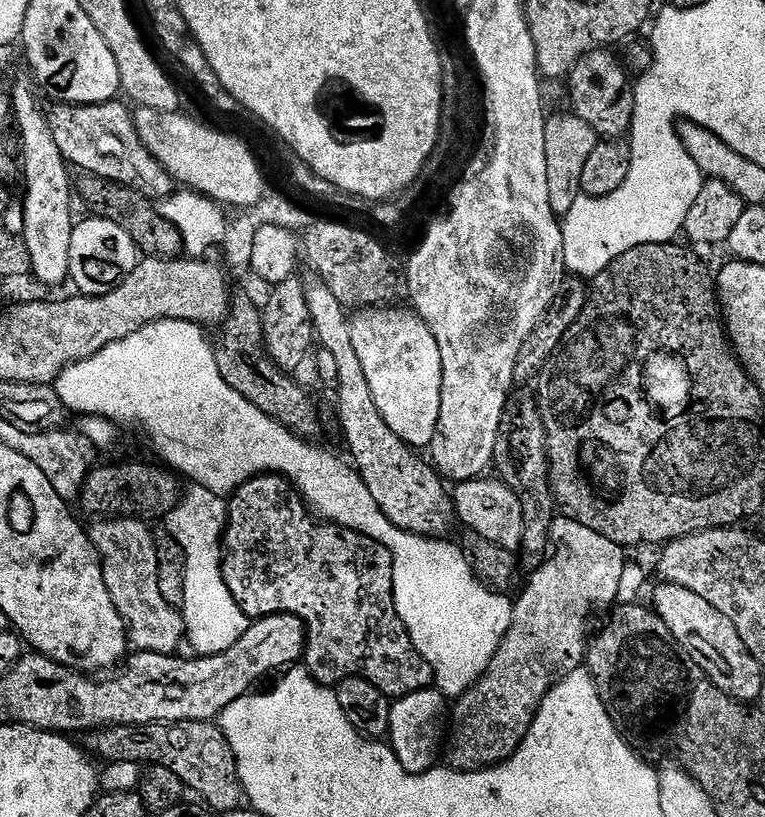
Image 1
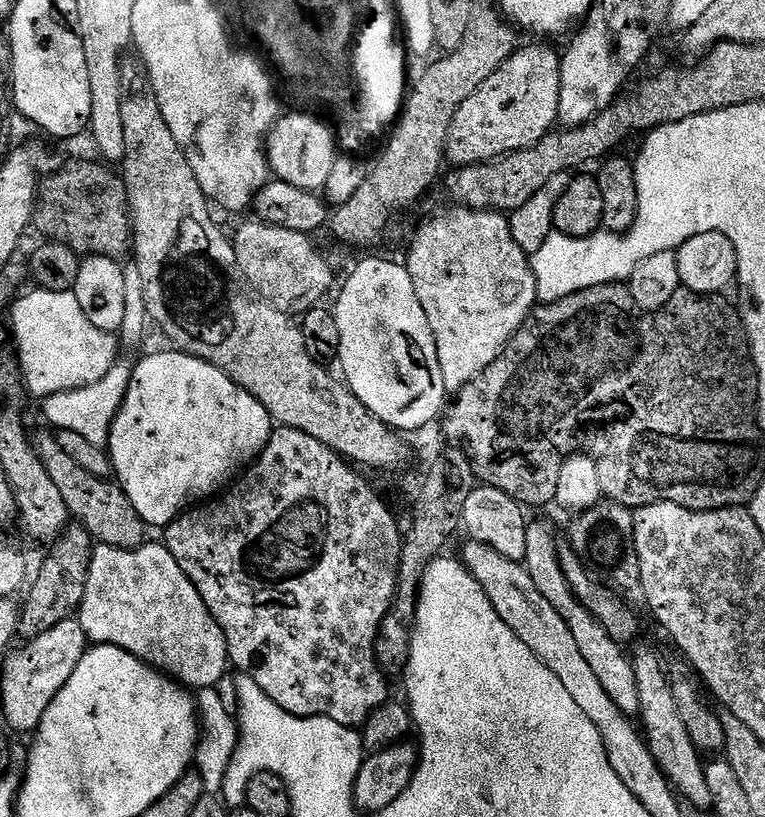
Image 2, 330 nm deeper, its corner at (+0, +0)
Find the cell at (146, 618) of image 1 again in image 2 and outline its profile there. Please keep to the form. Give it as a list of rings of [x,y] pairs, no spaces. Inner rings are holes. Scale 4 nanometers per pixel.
[[[145,542],[140,548],[122,550],[97,543],[92,549],[92,561],[86,578],[86,594],[80,603],[78,619],[82,630],[93,645],[118,646],[143,664],[150,664],[157,672],[172,677],[189,690],[214,688],[221,682],[224,671],[229,671],[230,661],[226,638],[218,622],[210,614],[198,590],[182,574],[182,566],[174,562],[174,554],[163,543]]]

